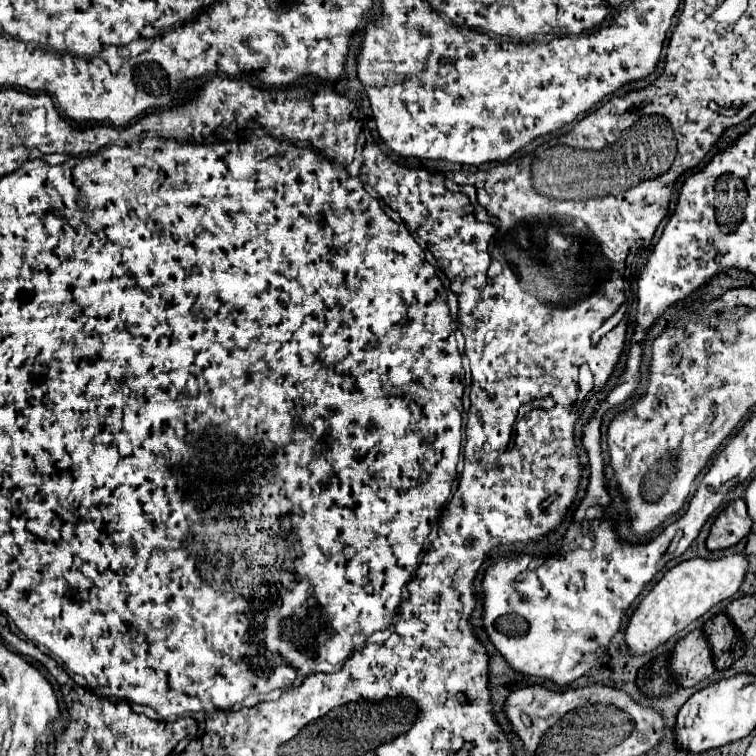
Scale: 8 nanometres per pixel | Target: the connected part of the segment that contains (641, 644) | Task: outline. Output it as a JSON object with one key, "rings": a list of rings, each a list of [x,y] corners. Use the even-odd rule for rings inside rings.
{"rings":[[[728,554],[714,560],[708,558],[692,558],[670,568],[660,582],[648,592],[648,596],[640,602],[636,612],[630,618],[626,630],[626,644],[630,654],[646,654],[664,644],[668,638],[684,630],[696,618],[706,614],[718,602],[734,596],[744,582],[748,572],[748,554]]]}

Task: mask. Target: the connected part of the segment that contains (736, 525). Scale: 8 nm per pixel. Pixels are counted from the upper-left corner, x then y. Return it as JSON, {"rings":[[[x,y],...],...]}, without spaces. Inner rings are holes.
{"rings":[[[742,498],[730,502],[730,506],[726,506],[712,524],[710,536],[706,540],[708,550],[716,552],[732,548],[750,532],[750,526],[752,520],[746,512],[746,502]]]}

